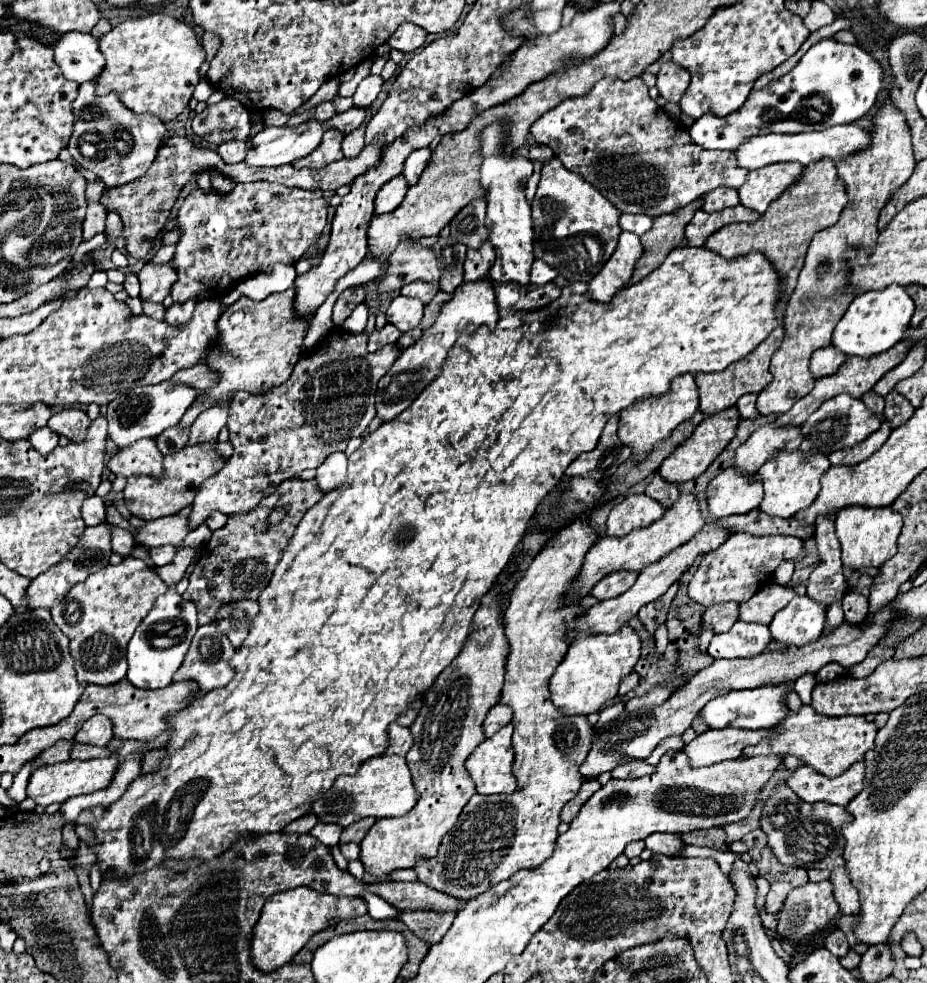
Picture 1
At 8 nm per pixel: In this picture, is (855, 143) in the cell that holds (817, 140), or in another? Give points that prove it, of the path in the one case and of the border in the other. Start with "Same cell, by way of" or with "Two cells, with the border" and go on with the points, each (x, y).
Same cell, by way of (842, 140)

